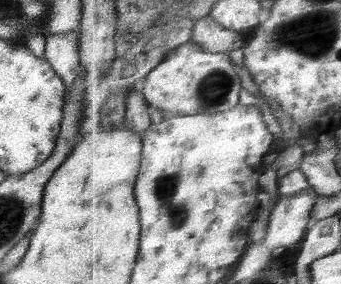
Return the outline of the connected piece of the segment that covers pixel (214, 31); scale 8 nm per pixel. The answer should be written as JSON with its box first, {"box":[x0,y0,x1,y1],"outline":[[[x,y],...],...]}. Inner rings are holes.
{"box":[193,16,244,52],"outline":[[[206,16],[195,23],[193,42],[201,44],[208,51],[231,52],[244,49],[242,35],[238,31],[224,27],[212,16]]]}

